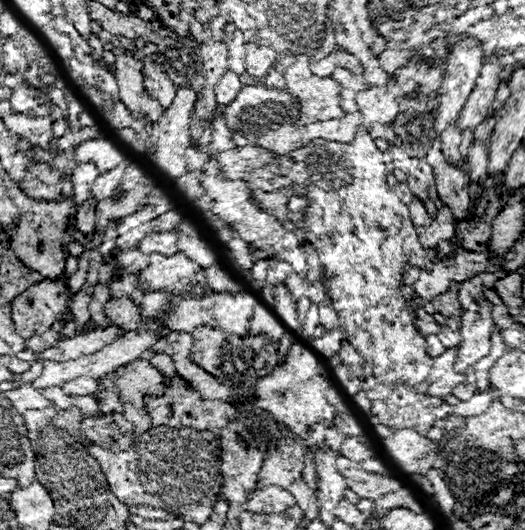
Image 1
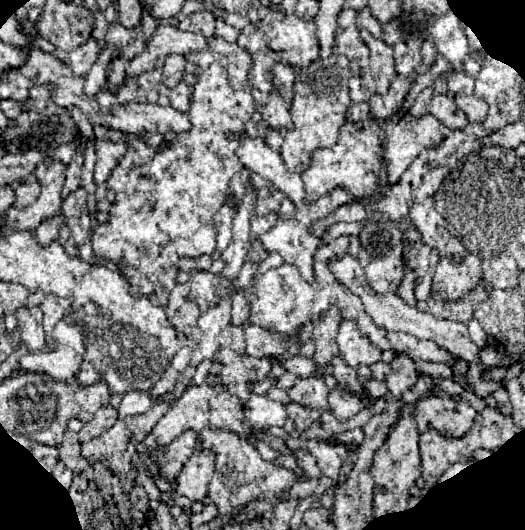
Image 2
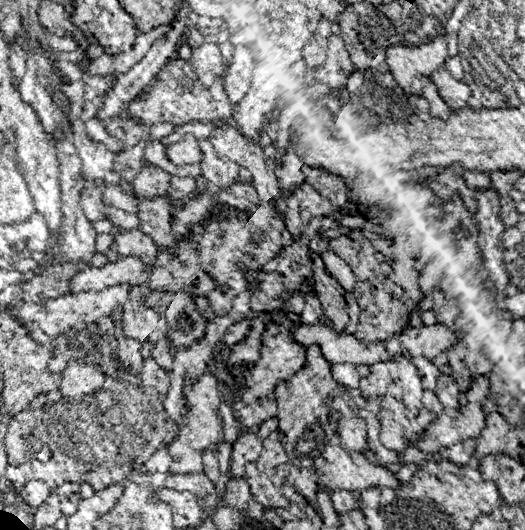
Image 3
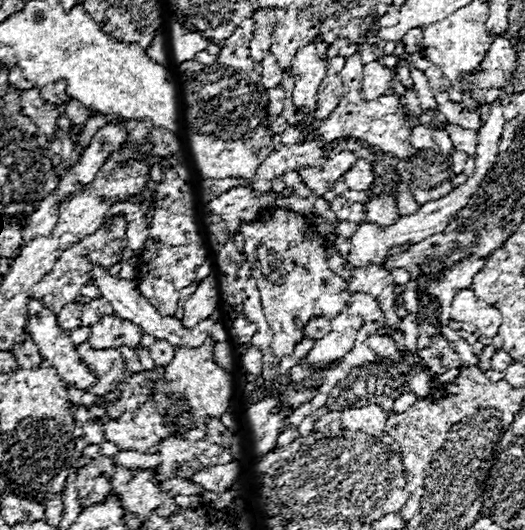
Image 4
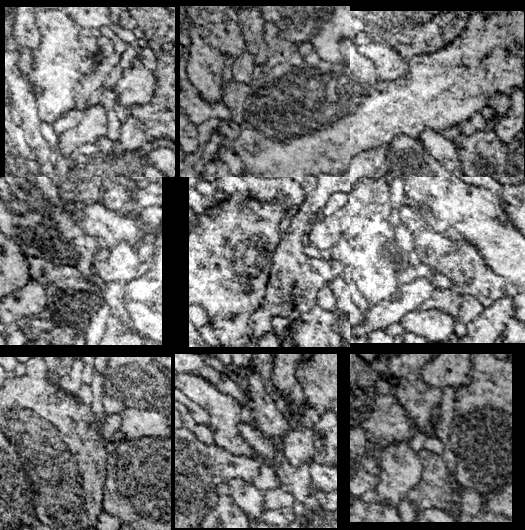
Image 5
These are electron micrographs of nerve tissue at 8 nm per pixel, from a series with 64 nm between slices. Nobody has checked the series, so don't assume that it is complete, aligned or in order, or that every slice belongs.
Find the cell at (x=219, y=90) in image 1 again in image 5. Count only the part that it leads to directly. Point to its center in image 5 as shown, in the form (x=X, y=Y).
(x=244, y=65)

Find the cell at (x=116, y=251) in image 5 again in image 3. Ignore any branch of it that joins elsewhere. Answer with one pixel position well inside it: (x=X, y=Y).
(x=133, y=242)

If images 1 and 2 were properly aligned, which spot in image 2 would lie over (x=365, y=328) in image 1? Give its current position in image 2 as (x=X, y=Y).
(x=225, y=142)

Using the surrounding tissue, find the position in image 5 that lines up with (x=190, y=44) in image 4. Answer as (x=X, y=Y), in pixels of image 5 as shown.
(x=321, y=47)

